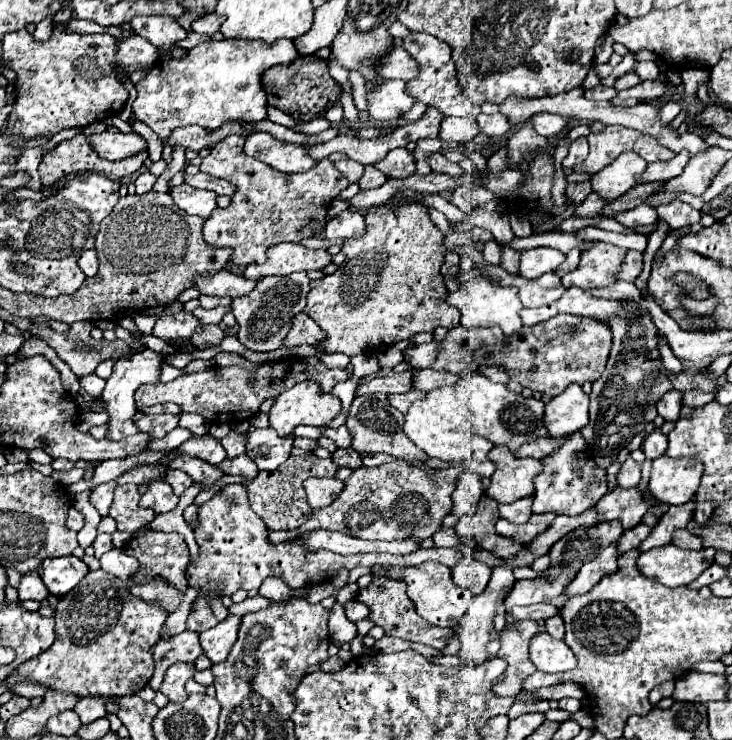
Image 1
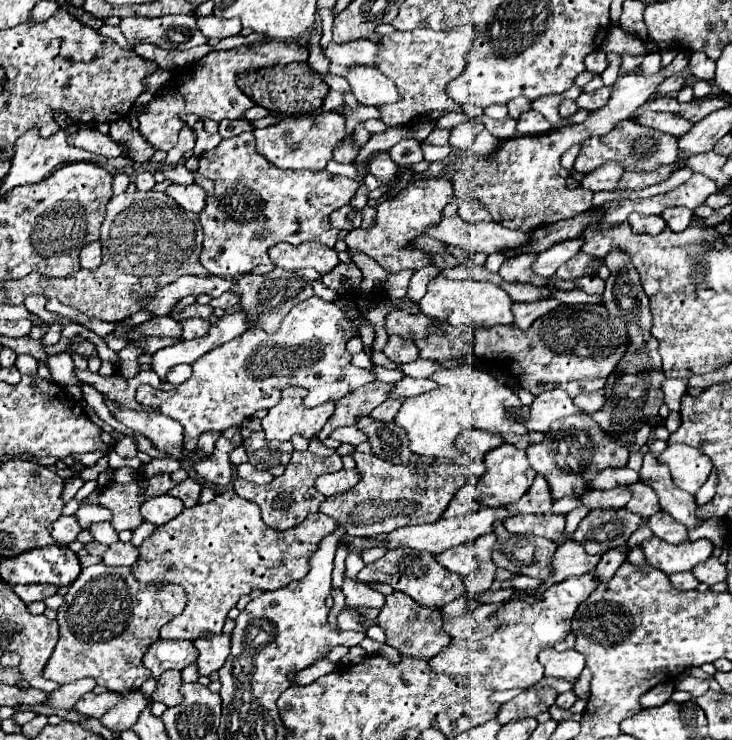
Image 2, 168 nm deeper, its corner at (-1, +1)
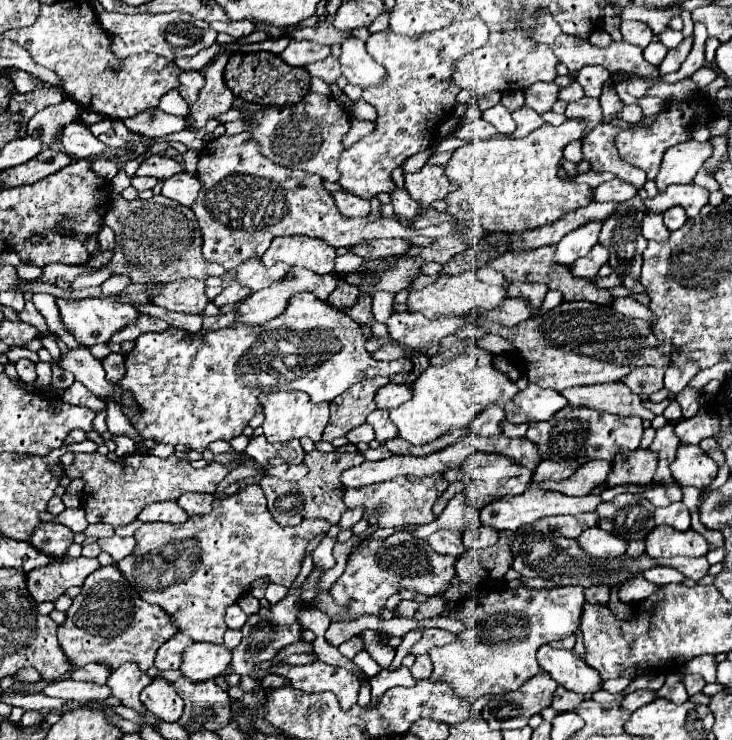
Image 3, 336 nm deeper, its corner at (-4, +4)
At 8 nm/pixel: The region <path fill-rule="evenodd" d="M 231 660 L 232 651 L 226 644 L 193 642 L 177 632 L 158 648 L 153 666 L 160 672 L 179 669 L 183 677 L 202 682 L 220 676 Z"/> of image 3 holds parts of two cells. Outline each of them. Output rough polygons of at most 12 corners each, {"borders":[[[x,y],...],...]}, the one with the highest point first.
{"borders":[[[177,632],[158,648],[153,666],[180,669],[193,640]],[[193,642],[184,650],[183,677],[220,676],[232,660],[224,643]]]}

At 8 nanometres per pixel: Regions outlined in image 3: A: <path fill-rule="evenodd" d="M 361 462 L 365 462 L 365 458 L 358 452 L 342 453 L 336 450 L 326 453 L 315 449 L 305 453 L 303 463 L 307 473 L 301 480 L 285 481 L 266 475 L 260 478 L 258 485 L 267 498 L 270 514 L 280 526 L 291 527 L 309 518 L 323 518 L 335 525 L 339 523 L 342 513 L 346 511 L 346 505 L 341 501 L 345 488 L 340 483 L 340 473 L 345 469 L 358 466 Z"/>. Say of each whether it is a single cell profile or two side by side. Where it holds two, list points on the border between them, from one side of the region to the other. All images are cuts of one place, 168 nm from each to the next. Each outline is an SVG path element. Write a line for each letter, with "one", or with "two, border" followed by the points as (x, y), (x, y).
A: one

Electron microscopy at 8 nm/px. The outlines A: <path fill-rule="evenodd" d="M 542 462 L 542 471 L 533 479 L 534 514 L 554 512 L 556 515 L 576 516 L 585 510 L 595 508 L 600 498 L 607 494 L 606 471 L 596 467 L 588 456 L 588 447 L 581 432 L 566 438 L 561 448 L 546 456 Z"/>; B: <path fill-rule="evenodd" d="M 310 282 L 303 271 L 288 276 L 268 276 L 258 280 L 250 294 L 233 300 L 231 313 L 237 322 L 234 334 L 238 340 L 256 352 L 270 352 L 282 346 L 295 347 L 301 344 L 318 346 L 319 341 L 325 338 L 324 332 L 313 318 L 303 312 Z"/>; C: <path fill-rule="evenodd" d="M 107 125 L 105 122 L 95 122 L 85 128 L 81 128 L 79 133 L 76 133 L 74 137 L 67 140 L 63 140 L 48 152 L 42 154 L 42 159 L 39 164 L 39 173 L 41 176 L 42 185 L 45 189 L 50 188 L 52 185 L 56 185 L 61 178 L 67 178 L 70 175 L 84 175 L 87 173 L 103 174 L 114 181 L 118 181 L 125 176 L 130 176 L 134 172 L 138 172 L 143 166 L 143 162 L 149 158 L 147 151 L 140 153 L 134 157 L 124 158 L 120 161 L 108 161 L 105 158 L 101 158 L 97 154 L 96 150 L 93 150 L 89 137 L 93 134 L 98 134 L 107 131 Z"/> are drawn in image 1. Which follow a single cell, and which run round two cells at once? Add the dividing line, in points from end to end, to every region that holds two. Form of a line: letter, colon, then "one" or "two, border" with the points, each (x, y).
A: one
B: two, border (302, 311), (292, 320), (291, 326), (284, 336), (283, 345)
C: one

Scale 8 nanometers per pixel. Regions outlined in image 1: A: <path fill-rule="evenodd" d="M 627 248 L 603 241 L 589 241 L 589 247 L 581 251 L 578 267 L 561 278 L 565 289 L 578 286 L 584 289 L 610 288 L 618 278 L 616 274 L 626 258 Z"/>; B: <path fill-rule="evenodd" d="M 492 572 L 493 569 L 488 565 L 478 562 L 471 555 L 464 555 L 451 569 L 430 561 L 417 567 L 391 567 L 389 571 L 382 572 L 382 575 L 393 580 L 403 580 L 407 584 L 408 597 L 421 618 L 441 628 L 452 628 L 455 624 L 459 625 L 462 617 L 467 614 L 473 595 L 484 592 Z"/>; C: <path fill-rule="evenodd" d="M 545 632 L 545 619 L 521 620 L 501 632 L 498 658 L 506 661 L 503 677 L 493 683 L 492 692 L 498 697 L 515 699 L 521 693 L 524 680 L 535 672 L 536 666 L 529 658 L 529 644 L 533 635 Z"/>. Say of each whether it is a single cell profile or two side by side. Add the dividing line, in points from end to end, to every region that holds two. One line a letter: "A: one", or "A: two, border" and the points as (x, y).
A: one
B: two, border (451, 569), (451, 580), (459, 587), (463, 587), (473, 594)
C: one

